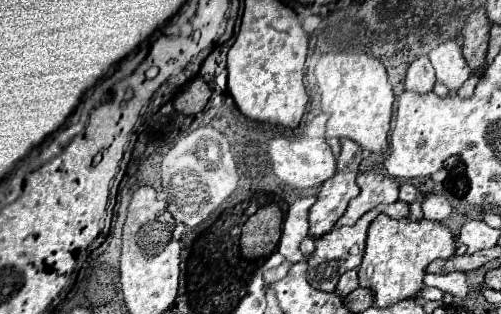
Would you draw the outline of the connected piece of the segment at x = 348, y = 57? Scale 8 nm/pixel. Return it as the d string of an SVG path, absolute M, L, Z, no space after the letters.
M328 53L318 61L314 75L322 95L322 111L330 115L326 137L346 137L370 153L386 153L394 95L384 65L366 53Z

